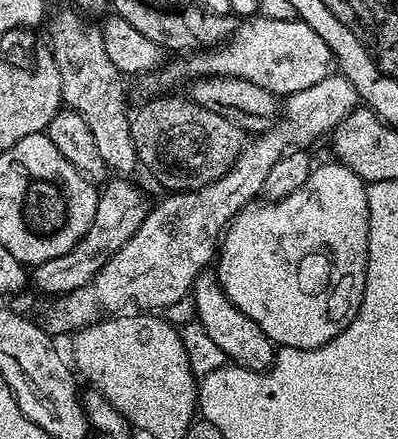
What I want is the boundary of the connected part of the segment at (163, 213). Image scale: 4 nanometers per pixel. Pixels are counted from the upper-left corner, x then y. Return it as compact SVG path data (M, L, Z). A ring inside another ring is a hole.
M342 74L326 76L316 85L286 97L281 106L281 122L264 129L253 144L246 143L223 177L195 190L168 193L167 198L151 206L141 226L90 284L67 292L52 303L48 324L75 332L98 323L103 314L117 314L127 306L157 312L163 310L159 308L167 310L182 303L196 277L216 257L219 239L227 225L263 192L265 178L273 165L290 150L309 147L316 136L332 131L358 106L356 88Z

